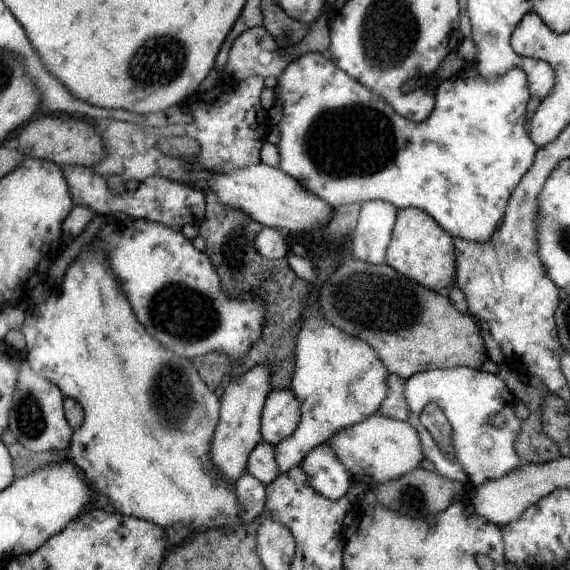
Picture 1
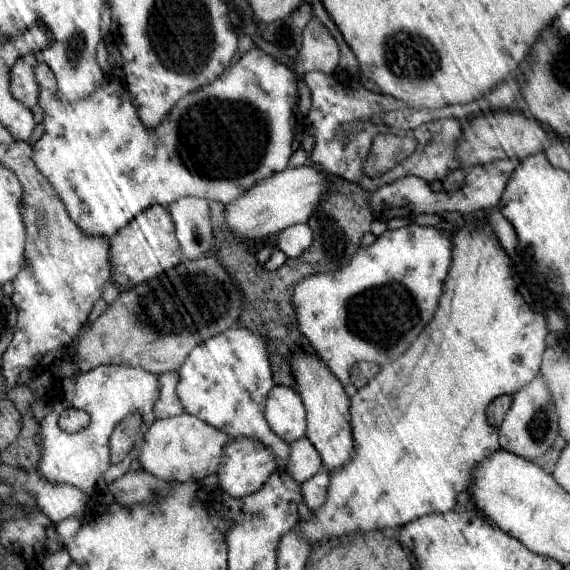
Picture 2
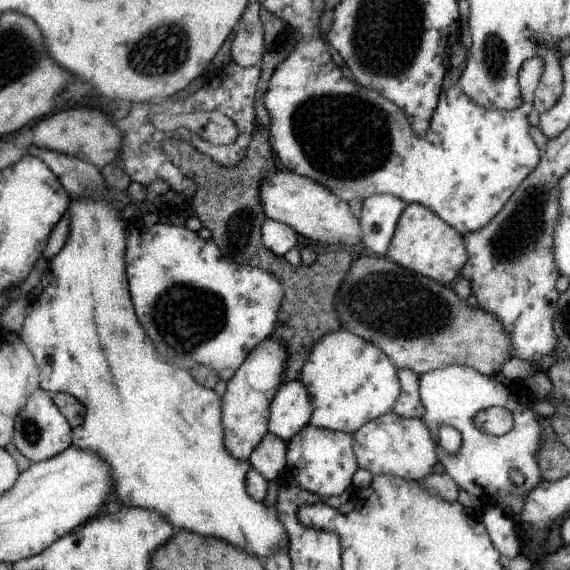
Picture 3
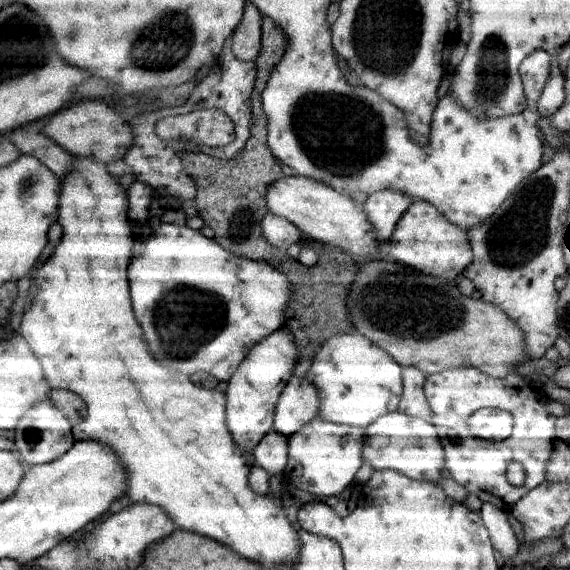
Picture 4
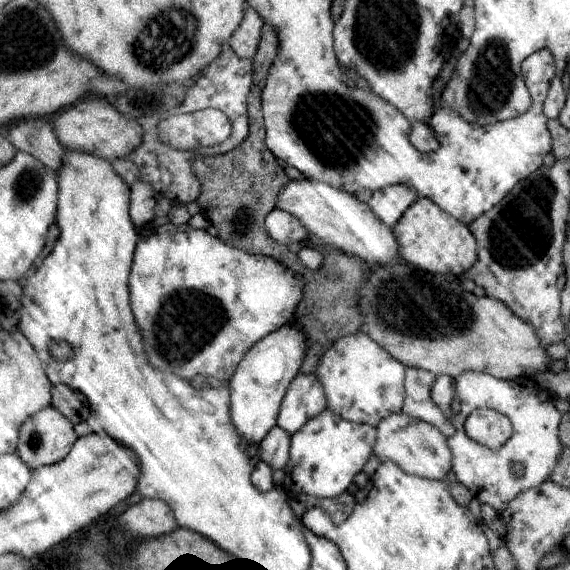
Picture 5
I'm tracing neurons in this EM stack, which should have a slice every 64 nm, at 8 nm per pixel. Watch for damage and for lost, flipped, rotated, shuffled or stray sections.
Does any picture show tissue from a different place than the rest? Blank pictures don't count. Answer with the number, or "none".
none

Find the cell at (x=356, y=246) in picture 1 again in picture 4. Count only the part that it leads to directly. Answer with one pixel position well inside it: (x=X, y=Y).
(x=384, y=209)

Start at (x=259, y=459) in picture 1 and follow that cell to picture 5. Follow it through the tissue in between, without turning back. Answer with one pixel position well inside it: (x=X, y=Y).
(x=275, y=448)

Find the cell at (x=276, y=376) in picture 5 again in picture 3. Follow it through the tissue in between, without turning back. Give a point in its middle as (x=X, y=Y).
(x=246, y=407)

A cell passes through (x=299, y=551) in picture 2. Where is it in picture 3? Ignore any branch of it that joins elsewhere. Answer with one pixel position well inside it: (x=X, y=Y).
(x=279, y=567)

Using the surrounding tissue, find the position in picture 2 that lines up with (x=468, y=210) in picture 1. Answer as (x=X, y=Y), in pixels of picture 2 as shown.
(x=101, y=210)

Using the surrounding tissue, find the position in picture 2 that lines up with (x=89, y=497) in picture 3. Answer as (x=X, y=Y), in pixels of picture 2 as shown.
(x=480, y=497)

